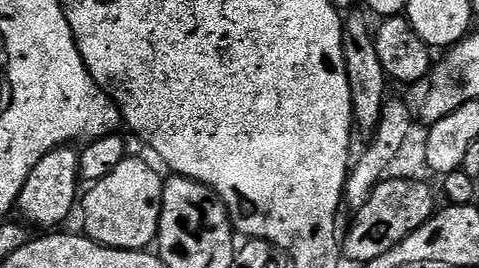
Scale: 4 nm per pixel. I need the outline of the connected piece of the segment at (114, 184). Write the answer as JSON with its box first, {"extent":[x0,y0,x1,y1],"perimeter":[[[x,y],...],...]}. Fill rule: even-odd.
{"extent":[80,157,163,251],"perimeter":[[[127,157],[108,173],[100,181],[89,184],[90,192],[83,194],[80,199],[80,215],[82,211],[82,223],[86,238],[102,247],[115,247],[121,251],[144,251],[157,240],[158,226],[160,225],[160,213],[162,212],[162,188],[163,176],[158,176],[158,171],[150,163],[142,159]]]}

